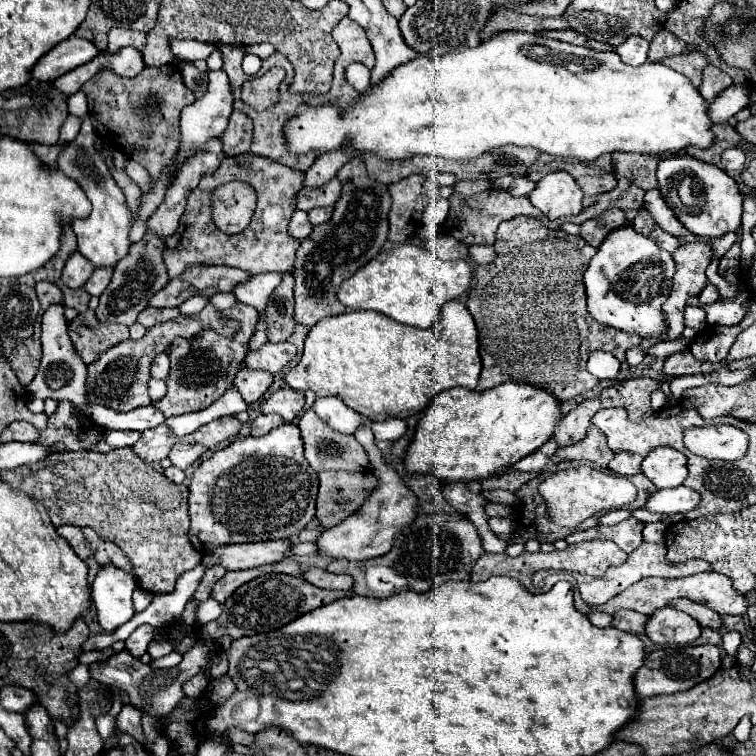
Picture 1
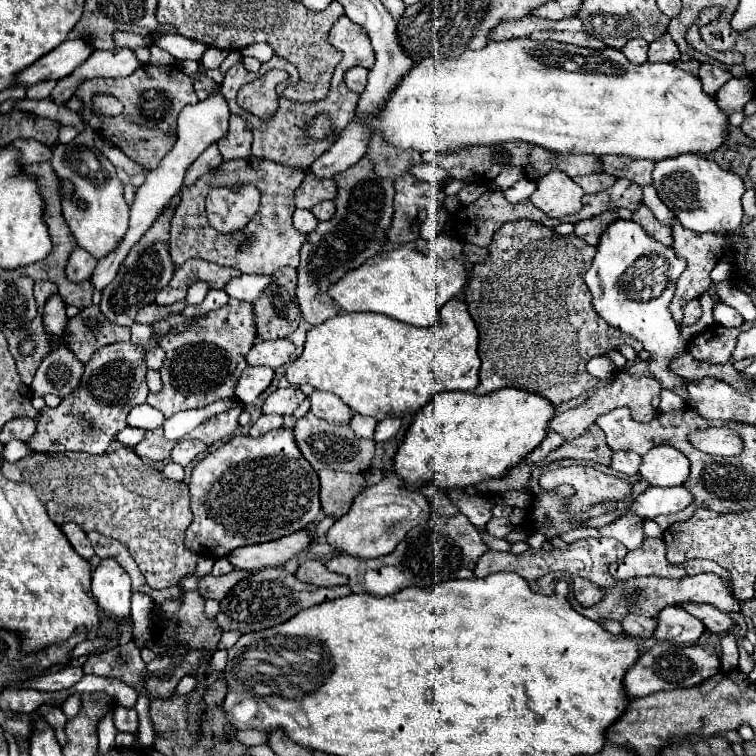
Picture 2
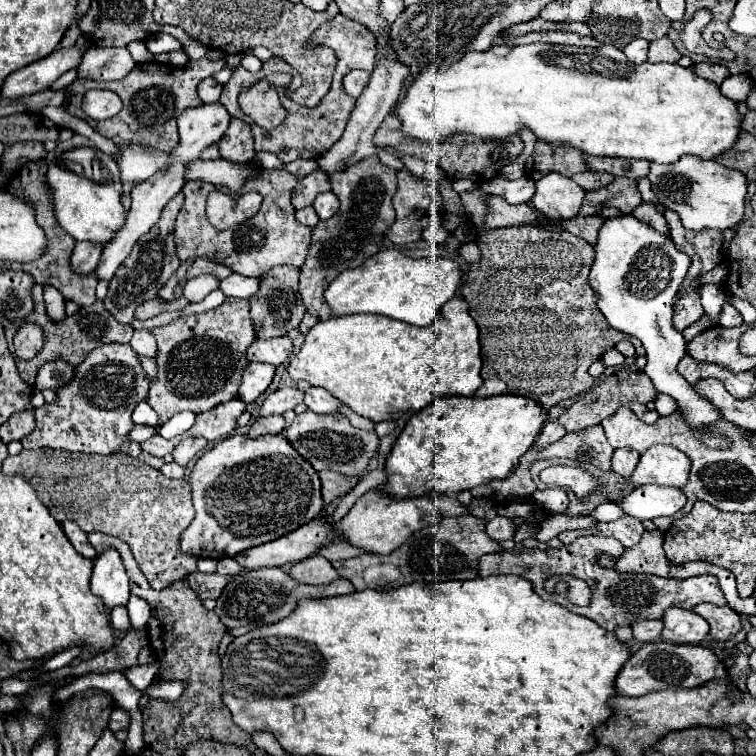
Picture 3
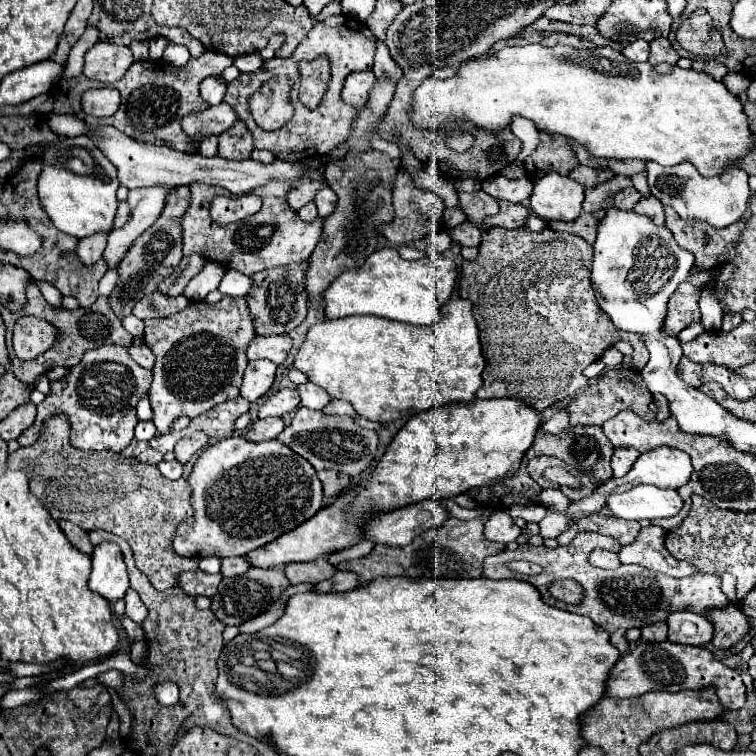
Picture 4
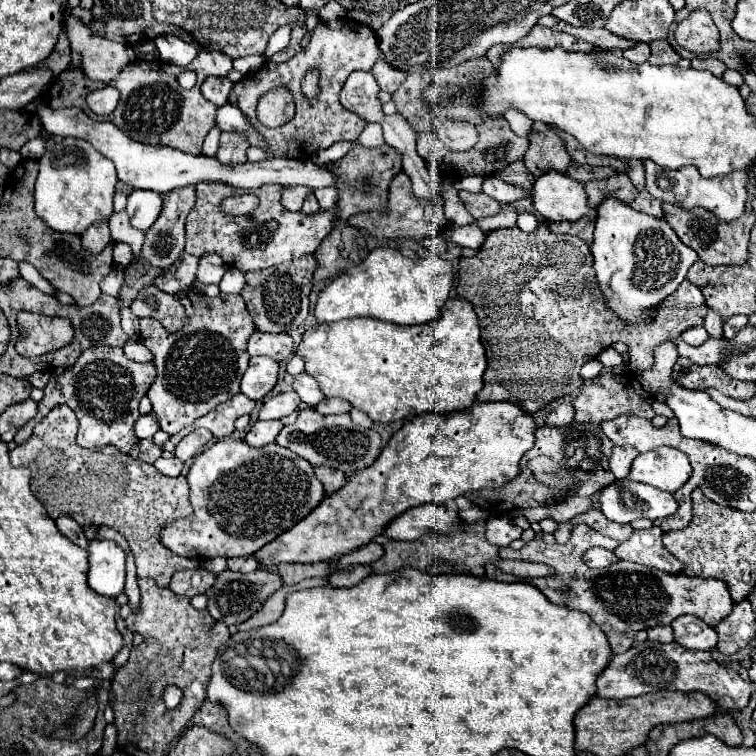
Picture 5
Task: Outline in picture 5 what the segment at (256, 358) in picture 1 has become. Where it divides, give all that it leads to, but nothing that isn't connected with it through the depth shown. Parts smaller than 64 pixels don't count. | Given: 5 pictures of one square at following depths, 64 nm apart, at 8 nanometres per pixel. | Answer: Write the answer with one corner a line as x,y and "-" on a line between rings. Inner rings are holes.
254,332
248,340
248,354
250,356
270,356
276,362
288,360
292,356
294,342
288,334
264,334

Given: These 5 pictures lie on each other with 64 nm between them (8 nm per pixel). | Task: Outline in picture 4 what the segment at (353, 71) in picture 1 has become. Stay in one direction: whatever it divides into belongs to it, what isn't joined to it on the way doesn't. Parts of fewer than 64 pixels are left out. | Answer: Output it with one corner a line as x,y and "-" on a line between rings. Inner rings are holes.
352,72
342,88
342,98
344,102
352,104
354,108
362,108
364,102
368,100
368,92
374,86
376,78
374,72

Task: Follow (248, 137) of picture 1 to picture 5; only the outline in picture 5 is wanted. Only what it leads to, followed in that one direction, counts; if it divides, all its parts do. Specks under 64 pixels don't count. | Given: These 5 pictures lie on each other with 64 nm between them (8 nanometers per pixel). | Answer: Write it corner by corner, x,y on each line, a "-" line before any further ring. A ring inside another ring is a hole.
222,132
220,134
220,148
216,158
224,164
242,164
248,162
246,150
248,150
248,140
238,134
238,132

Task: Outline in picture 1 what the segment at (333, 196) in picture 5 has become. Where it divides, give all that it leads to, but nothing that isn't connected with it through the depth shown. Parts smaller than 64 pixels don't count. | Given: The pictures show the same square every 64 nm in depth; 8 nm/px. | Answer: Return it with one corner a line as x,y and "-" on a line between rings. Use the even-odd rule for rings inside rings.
330,206
328,208
314,208
314,210
308,212
308,218
310,218
312,226
318,226
322,222
328,222
330,220
330,214
332,214
332,208

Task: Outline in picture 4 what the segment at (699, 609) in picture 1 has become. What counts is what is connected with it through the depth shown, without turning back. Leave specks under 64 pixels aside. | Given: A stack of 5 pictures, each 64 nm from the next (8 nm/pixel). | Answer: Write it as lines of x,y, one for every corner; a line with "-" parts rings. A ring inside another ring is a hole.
726,604
722,610
706,610
706,618
714,626
712,644
716,648
732,648
734,644
742,642
750,630
746,616
734,604

